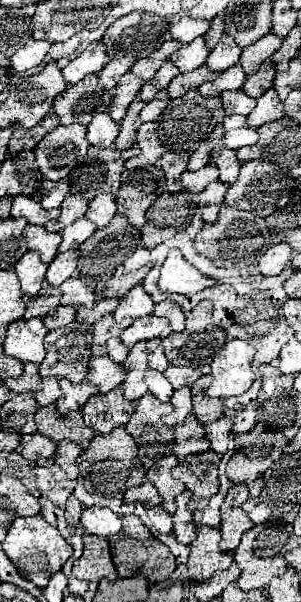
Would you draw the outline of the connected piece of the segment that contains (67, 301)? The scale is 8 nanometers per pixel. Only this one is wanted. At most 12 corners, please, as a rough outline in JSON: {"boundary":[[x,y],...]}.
{"boundary":[[79,277],[59,286],[61,306],[92,308],[94,288]]}

